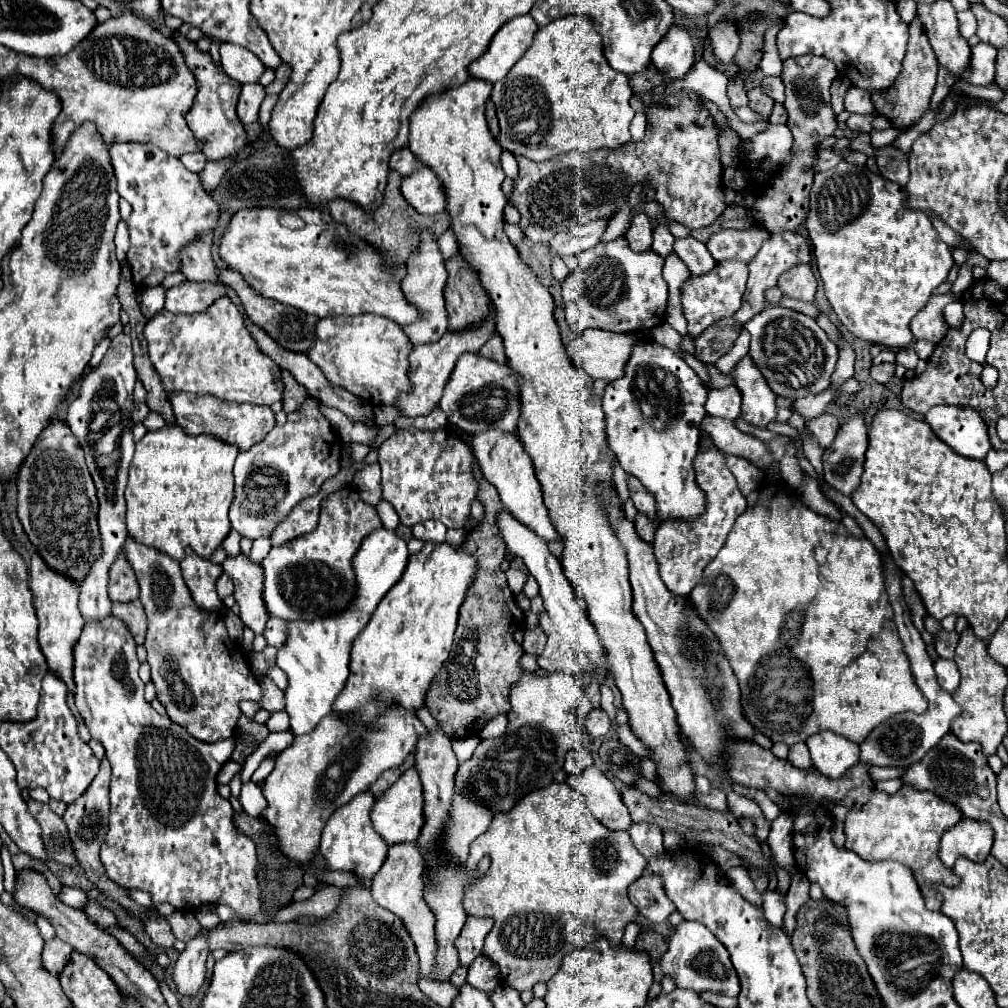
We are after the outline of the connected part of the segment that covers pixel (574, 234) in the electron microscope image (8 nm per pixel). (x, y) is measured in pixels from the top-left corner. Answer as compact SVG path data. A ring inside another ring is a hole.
M590 221L590 225L578 225L574 229L568 229L566 233L560 233L558 237L554 237L554 241L550 241L550 251L558 257L578 255L600 243L606 225L608 221Z

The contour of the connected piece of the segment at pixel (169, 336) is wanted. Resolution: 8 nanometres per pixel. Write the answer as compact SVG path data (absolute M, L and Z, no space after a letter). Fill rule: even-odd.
M226 297L218 299L204 313L174 315L162 311L146 323L144 337L148 341L150 361L162 377L166 393L214 393L232 403L254 405L282 401L284 383L280 367L258 349L256 341L244 327L242 315Z

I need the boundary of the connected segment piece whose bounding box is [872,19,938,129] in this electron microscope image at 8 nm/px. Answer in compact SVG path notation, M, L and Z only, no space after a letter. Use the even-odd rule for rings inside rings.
M914 19L910 23L908 51L902 61L902 73L898 75L896 85L886 89L886 93L872 93L872 103L878 115L886 117L894 127L900 127L900 129L908 129L916 125L930 107L930 97L936 85L936 73L938 73L938 61L934 57L934 51L930 49L930 43L926 41L926 35L922 33L922 25L918 25L918 19Z

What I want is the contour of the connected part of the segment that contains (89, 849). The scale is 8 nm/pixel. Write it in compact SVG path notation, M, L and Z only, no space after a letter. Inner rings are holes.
M106 757L100 761L100 771L98 775L94 777L94 781L90 783L90 787L86 789L86 793L82 793L82 797L78 797L78 801L74 801L72 805L68 805L66 813L64 813L64 823L68 825L68 831L70 831L70 839L72 839L72 845L74 845L74 853L78 857L78 863L80 867L86 871L86 877L98 885L100 889L104 889L114 901L118 901L124 909L128 909L134 917L142 919L144 915L148 913L154 913L154 911L146 911L142 905L136 905L128 893L118 887L114 881L108 879L106 875L106 869L100 861L100 845L108 833L108 815L110 815L110 801L108 801L108 785L110 785L110 763L106 761Z

